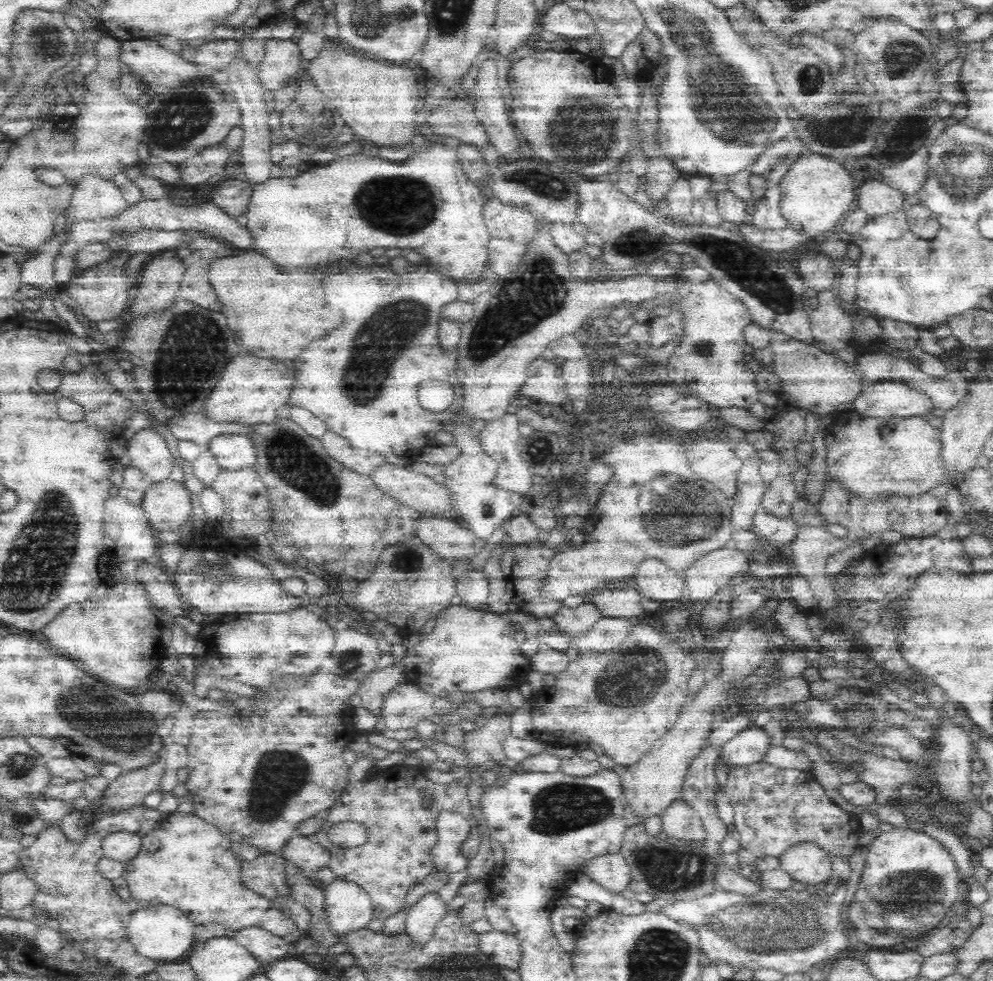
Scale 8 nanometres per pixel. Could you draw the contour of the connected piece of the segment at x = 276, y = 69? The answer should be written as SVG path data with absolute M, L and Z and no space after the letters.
M266 39L266 52L257 64L257 75L266 92L276 92L292 83L300 66L301 52L297 43Z

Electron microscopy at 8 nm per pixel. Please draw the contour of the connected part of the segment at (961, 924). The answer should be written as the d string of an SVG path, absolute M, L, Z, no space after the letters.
M966 916L954 918L944 928L931 929L926 935L926 942L922 942L915 951L922 957L934 953L954 952L968 940L972 929Z

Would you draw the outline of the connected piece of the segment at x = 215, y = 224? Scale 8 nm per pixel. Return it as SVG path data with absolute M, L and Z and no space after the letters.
M170 195L158 200L142 199L132 206L128 206L118 217L110 219L100 219L87 221L72 228L73 232L66 240L65 246L60 250L60 255L54 262L54 278L59 284L66 284L71 281L79 271L76 268L78 264L79 253L90 246L90 244L106 244L118 241L119 239L128 239L137 234L142 228L148 230L157 230L163 232L175 232L180 230L194 230L194 232L204 232L212 238L230 244L236 251L252 250L252 239L246 227L241 227L236 220L225 214L216 204L211 201L194 200L187 203L186 200L179 200Z

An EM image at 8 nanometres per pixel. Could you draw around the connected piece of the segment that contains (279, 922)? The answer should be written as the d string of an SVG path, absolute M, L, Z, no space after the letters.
M176 812L163 818L159 826L148 835L143 836L142 847L138 856L129 860L123 877L127 880L131 896L138 900L146 900L150 904L172 904L184 912L193 925L208 921L216 922L223 927L240 930L249 926L257 926L268 932L284 938L287 942L296 943L304 935L297 929L293 920L283 918L279 912L265 899L248 890L241 881L241 861L231 849L231 841L223 835L213 824L196 816L196 814L183 814Z

